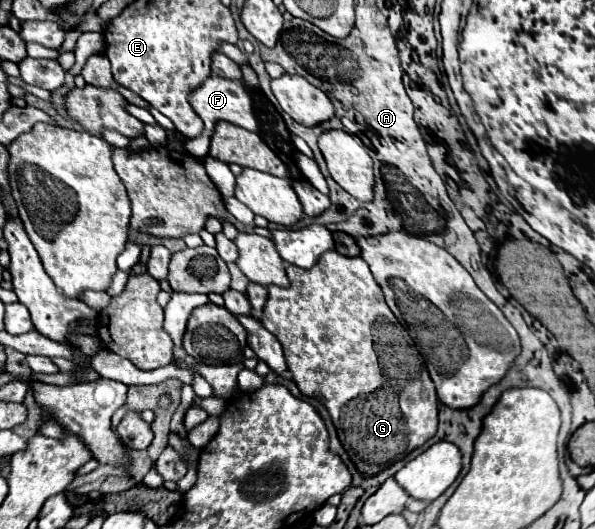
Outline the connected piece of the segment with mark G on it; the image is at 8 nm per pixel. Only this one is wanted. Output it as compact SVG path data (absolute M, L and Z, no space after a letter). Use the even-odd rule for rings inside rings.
M327 251L311 269L289 265L287 277L291 287L269 287L261 325L279 339L281 347L285 347L285 359L299 391L319 399L327 407L339 441L361 477L375 477L385 471L381 467L389 467L403 459L399 455L411 453L411 447L415 451L437 433L439 401L425 361L419 351L415 351L415 343L405 327L401 327L387 307L381 287L361 257L345 257L337 251Z

